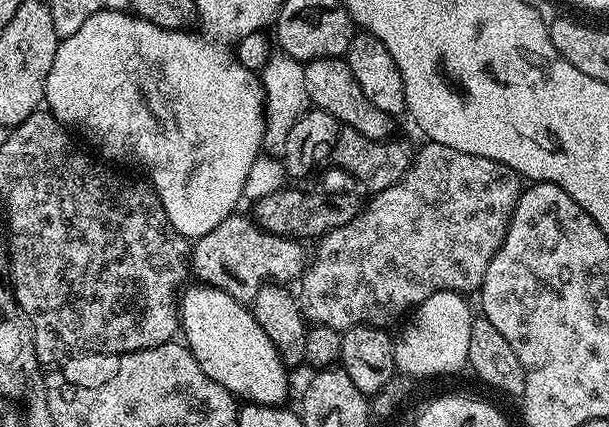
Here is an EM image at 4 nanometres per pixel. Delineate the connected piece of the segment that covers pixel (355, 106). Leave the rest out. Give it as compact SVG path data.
M312 58L303 67L305 72L305 92L309 92L309 103L314 109L329 112L346 129L361 132L366 138L386 139L390 132L390 122L393 122L392 115L381 112L361 92L361 84L351 75L343 58Z

